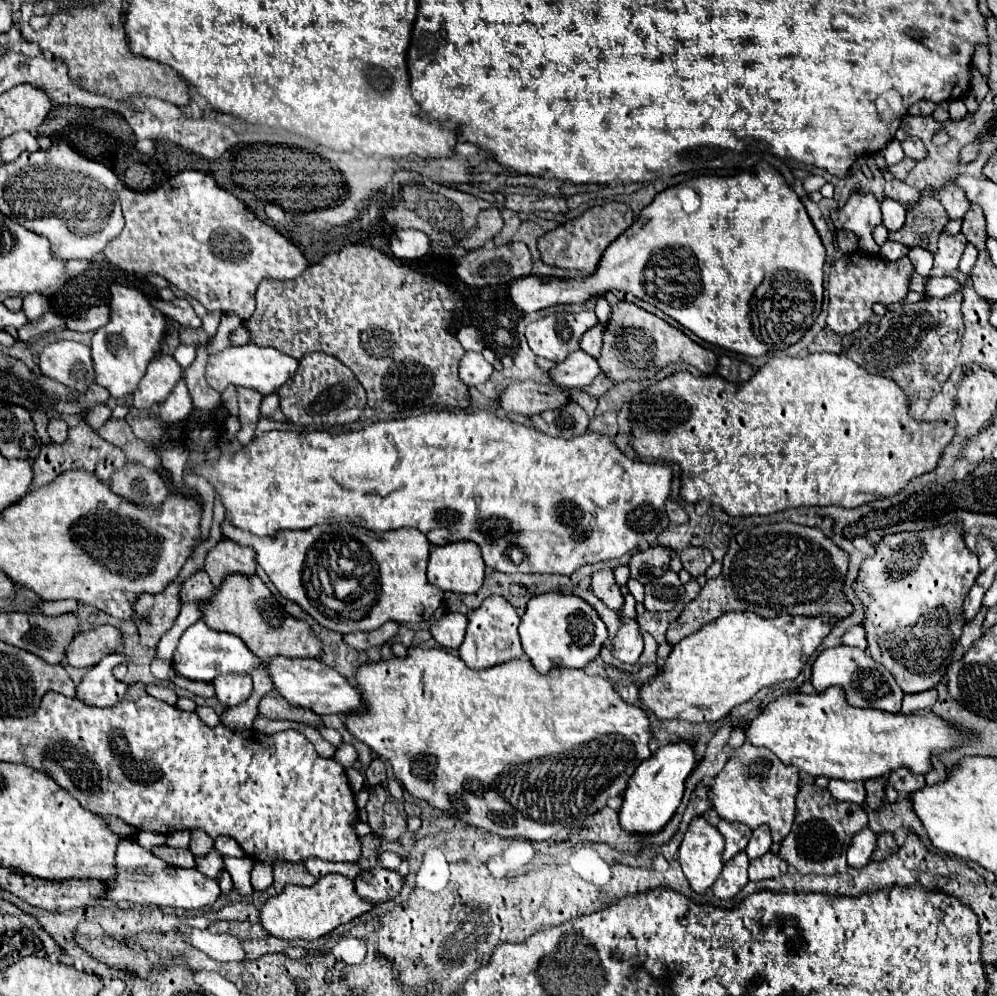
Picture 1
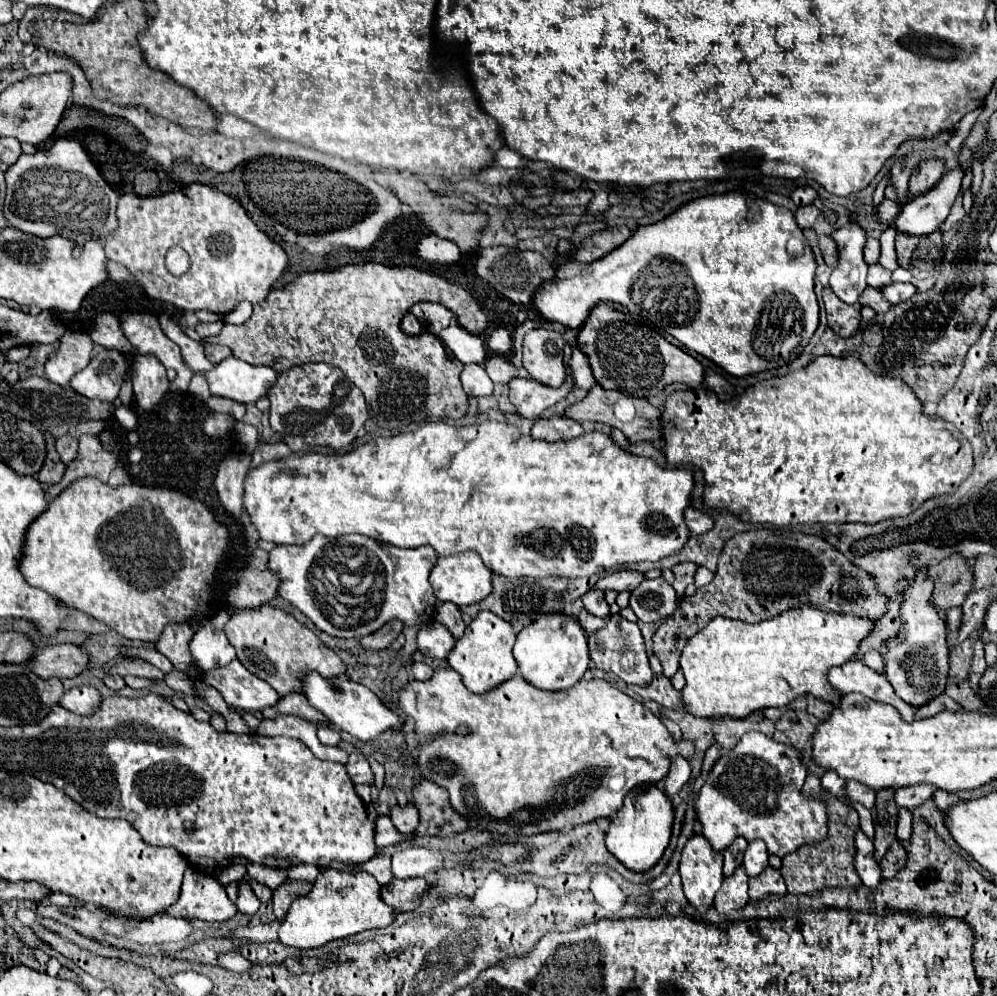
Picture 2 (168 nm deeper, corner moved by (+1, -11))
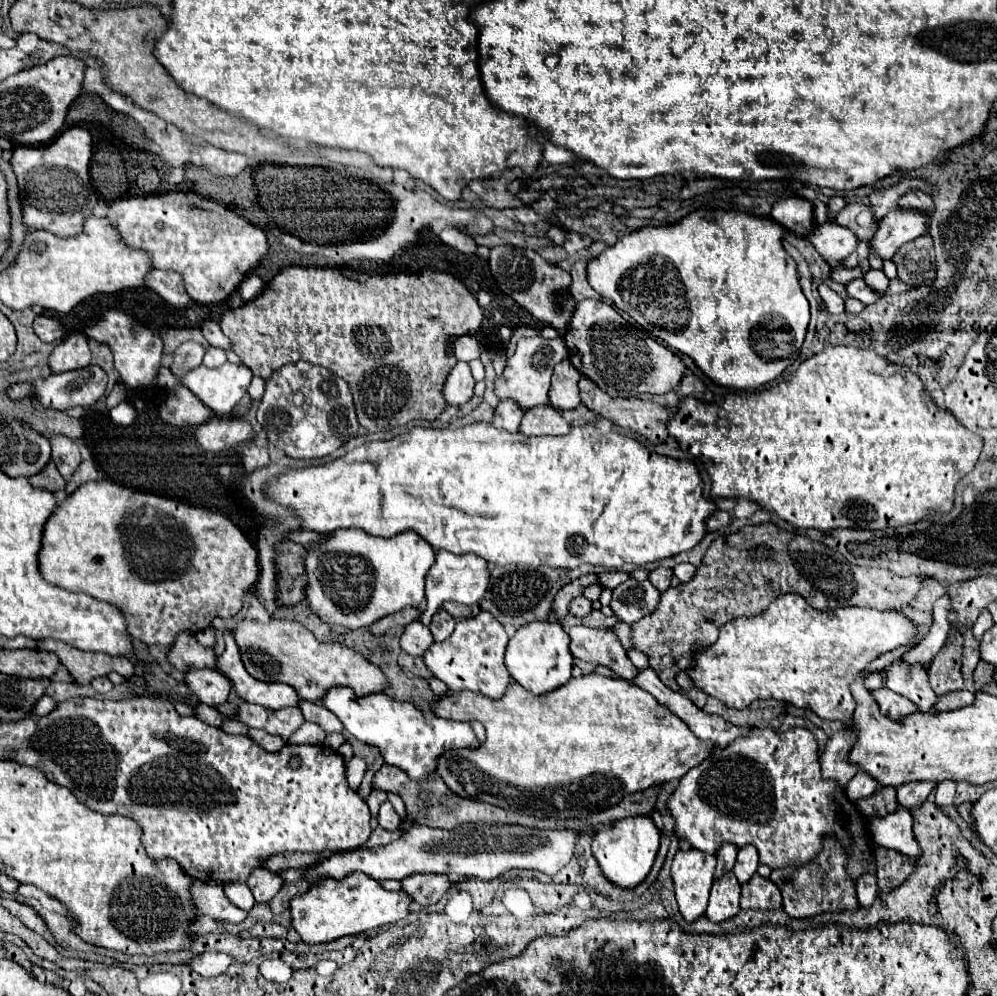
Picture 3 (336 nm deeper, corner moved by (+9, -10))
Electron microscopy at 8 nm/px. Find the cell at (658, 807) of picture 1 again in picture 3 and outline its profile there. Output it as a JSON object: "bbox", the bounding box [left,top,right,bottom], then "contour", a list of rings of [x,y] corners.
{"bbox":[593,816,661,888],"contour":[[[629,816],[615,820],[611,828],[597,830],[593,836],[593,856],[597,858],[603,874],[621,888],[633,888],[645,880],[659,850],[661,832],[651,816]]]}

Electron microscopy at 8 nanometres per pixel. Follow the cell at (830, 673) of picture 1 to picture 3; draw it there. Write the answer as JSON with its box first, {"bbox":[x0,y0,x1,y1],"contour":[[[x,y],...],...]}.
{"bbox":[869,688,917,718],"contour":[[[879,688],[879,690],[869,690],[875,702],[879,704],[883,714],[889,714],[889,718],[903,718],[913,712],[917,712],[917,706],[909,702],[907,698],[901,698],[899,694],[893,694],[889,688]]]}

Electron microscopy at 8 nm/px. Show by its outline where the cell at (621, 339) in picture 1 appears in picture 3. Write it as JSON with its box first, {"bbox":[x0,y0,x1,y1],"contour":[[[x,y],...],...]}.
{"bbox":[565,300,685,398],"contour":[[[583,300],[575,306],[573,318],[565,328],[565,346],[571,364],[611,396],[639,398],[641,394],[665,394],[675,390],[685,374],[685,364],[677,354],[657,344],[643,330],[633,332],[633,326],[623,326],[617,310],[603,300]]]}

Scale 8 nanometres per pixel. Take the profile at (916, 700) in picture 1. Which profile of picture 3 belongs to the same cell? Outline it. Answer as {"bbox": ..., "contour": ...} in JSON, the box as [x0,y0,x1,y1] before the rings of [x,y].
{"bbox":[935,690,973,712],"contour":[[[959,690],[959,692],[943,694],[939,698],[939,702],[935,704],[935,710],[939,710],[939,712],[957,710],[957,708],[963,708],[963,706],[969,706],[969,704],[973,704],[973,694],[969,694],[967,690]]]}

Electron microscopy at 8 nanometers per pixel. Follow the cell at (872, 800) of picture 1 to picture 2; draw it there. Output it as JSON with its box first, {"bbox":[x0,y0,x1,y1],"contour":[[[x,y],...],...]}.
{"bbox":[871,789,897,862],"contour":[[[885,789],[877,791],[877,801],[871,809],[873,825],[875,825],[875,839],[873,839],[873,859],[880,862],[887,851],[887,847],[895,841],[895,823],[897,823],[897,805],[893,799],[895,791]]]}

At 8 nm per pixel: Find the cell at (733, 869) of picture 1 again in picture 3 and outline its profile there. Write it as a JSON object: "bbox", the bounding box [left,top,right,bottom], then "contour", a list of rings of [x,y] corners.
{"bbox":[705,872,741,922],"contour":[[[733,872],[715,880],[715,884],[711,888],[711,898],[709,898],[705,916],[711,922],[723,922],[727,918],[733,918],[741,910],[737,894],[741,896],[741,884],[737,882]]]}

